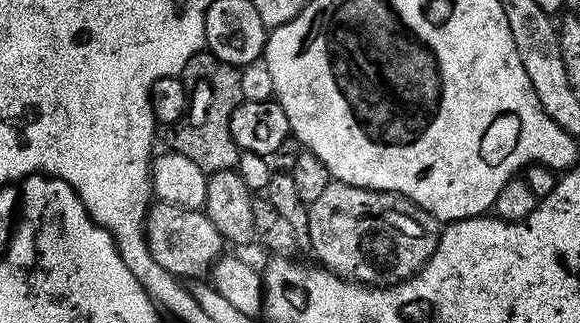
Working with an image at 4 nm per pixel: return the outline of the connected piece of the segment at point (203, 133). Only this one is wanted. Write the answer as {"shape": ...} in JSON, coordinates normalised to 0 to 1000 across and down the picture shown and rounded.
{"shape":[[[383,192],[369,201],[369,217],[357,229],[357,241],[367,260],[369,310],[364,313],[362,344],[357,347],[357,372],[347,393],[328,387],[322,402],[307,399],[298,427],[297,461],[307,477],[326,486],[357,542],[381,536],[386,526],[407,529],[409,502],[416,492],[417,467],[409,461],[405,433],[398,421],[398,372],[409,331],[417,325],[416,297],[416,217],[405,204],[393,204]]]}

